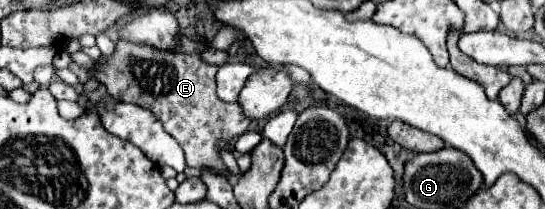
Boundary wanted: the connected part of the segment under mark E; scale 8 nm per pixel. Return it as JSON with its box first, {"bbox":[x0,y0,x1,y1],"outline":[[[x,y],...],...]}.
{"bbox":[94,41,250,173],"outline":[[[118,41],[116,51],[98,61],[94,77],[102,81],[114,99],[150,109],[152,115],[162,121],[164,131],[184,149],[188,167],[226,173],[218,143],[224,141],[232,145],[232,141],[248,129],[250,121],[242,115],[238,103],[224,103],[216,97],[216,71],[216,65],[204,63],[198,55],[164,55],[164,51],[156,51],[156,47]]]}

